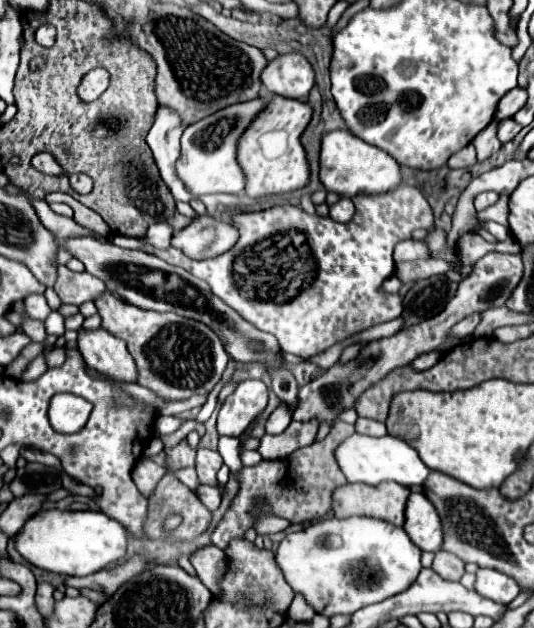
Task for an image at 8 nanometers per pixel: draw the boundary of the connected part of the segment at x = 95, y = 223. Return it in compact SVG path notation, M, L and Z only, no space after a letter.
M53 192L53 194L47 196L47 202L49 202L49 204L51 204L51 202L65 202L65 204L69 204L69 206L73 208L73 212L75 212L75 222L77 222L77 224L81 224L81 226L85 226L85 228L91 228L91 230L99 232L101 236L109 236L109 234L111 234L109 226L103 222L103 218L101 218L97 212L89 210L87 206L81 206L73 196L61 194L61 192Z

